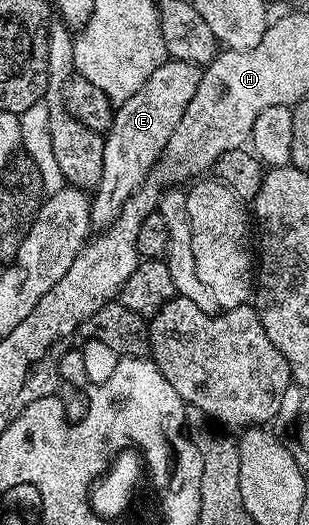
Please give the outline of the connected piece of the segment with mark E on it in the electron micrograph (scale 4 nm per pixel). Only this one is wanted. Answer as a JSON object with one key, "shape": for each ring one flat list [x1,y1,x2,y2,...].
{"shape":[[169,58,148,77,136,94,115,109,112,128,104,136,101,179,91,197,90,222,93,229,109,227,127,200,143,185,196,94,202,71,191,62]]}

